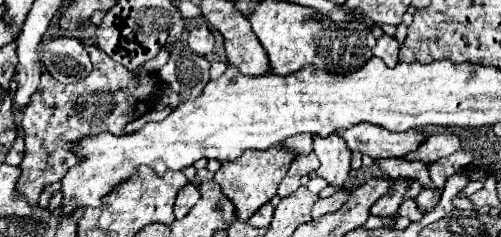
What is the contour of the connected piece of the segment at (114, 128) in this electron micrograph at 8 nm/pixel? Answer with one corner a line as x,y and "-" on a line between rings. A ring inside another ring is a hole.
90,37
82,39
82,43
90,55
92,73
74,85
62,85
48,71
44,71
40,77
40,87
32,95
30,105
22,115
26,153
20,163
22,175
16,189
20,189
20,197
32,205
38,205
42,187
60,181
68,169
76,167
76,155
72,153
74,141
80,137
92,137
96,133
122,135
126,123
138,117
140,105
142,111
146,111
144,101
152,99
150,102
154,107
164,89
164,83
154,71
146,71
144,67
130,71
112,61
102,49
94,45

